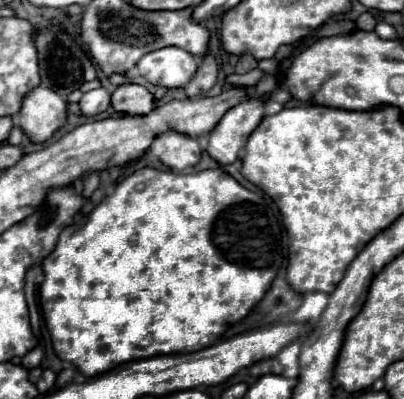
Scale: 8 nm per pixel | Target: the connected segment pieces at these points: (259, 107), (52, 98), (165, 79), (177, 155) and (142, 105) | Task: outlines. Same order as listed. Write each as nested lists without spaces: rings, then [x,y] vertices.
[[[248,99],[232,107],[208,135],[208,155],[220,165],[234,163],[262,117],[264,103],[260,99]]]
[[[36,87],[24,99],[16,115],[16,127],[24,131],[30,143],[46,143],[68,123],[68,107],[60,95],[46,87]]]
[[[164,47],[152,51],[150,55],[144,55],[136,65],[138,73],[146,81],[166,89],[184,87],[186,83],[190,83],[198,67],[200,61],[188,51],[182,51],[180,47]]]
[[[180,133],[158,135],[150,147],[150,153],[156,155],[172,171],[184,171],[186,167],[198,165],[202,159],[200,143]]]
[[[120,85],[112,93],[112,107],[122,115],[146,115],[154,109],[154,97],[142,85]]]

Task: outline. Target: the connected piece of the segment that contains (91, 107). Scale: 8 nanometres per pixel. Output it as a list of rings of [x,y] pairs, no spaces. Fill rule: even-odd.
[[[104,87],[92,89],[92,91],[84,93],[80,99],[80,111],[86,119],[92,119],[92,117],[104,113],[108,109],[108,105],[110,105],[110,93]]]

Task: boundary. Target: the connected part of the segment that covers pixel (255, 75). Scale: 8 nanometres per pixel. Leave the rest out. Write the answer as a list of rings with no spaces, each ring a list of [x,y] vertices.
[[[252,69],[244,75],[228,75],[226,77],[226,83],[228,85],[234,85],[234,87],[254,87],[258,85],[262,79],[266,77],[266,73],[262,69]]]

